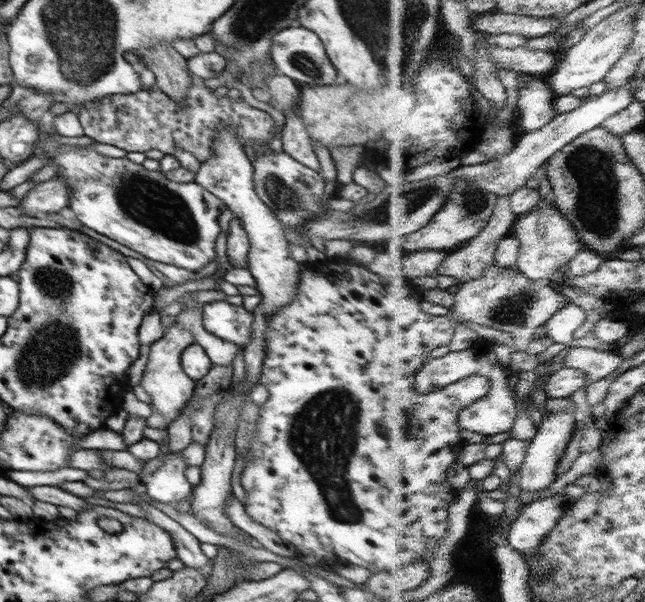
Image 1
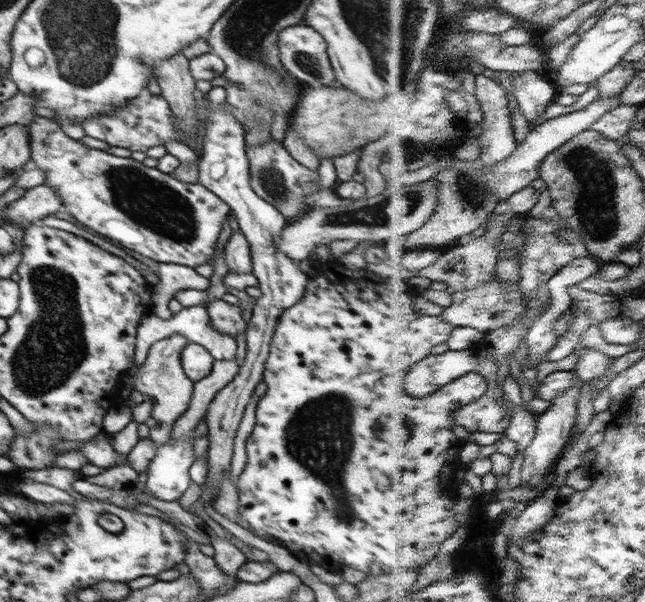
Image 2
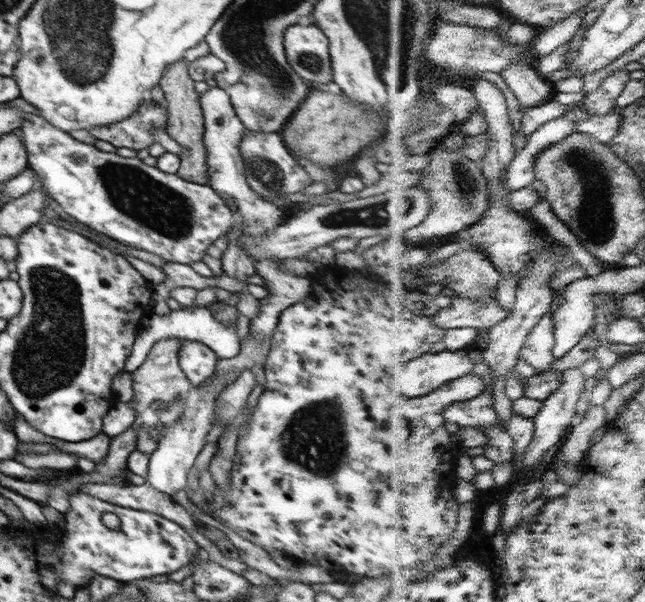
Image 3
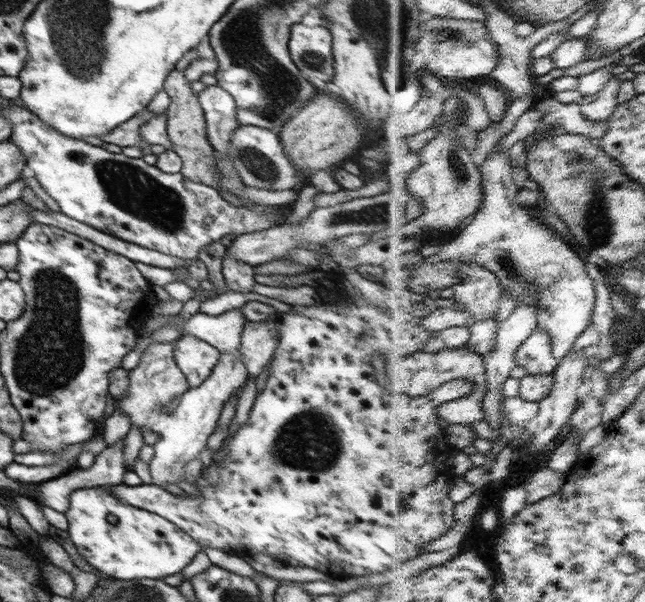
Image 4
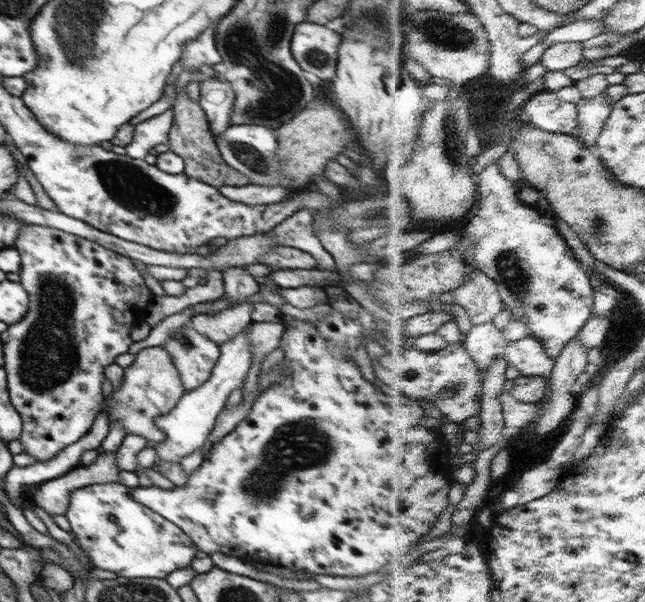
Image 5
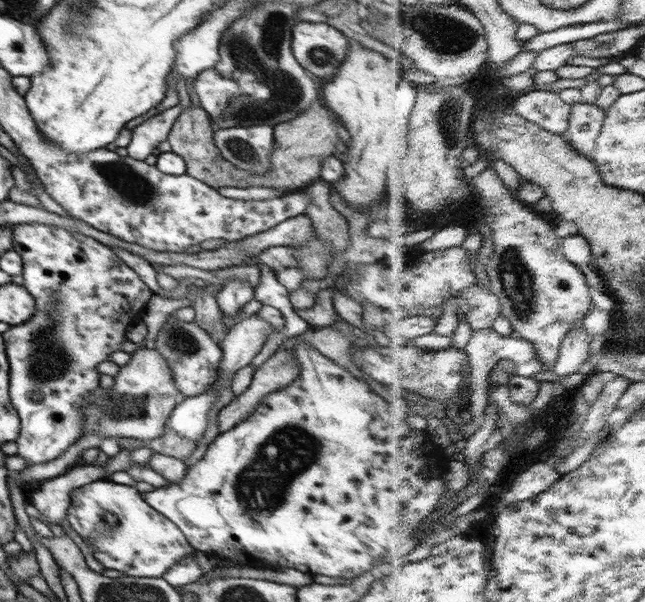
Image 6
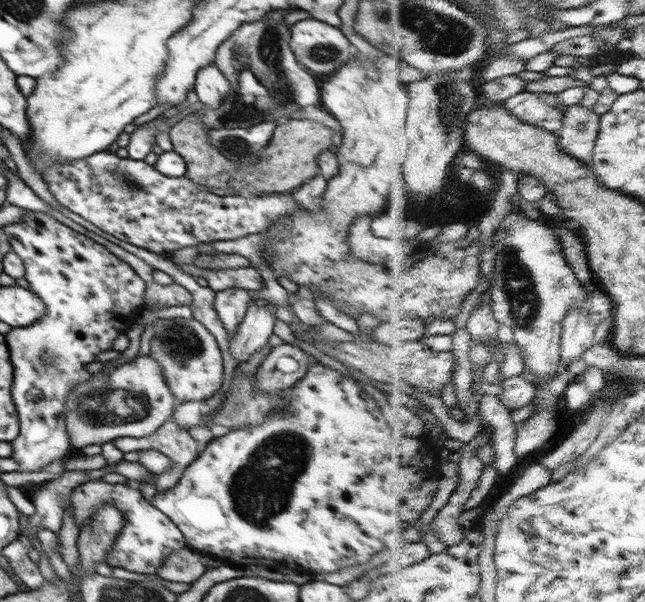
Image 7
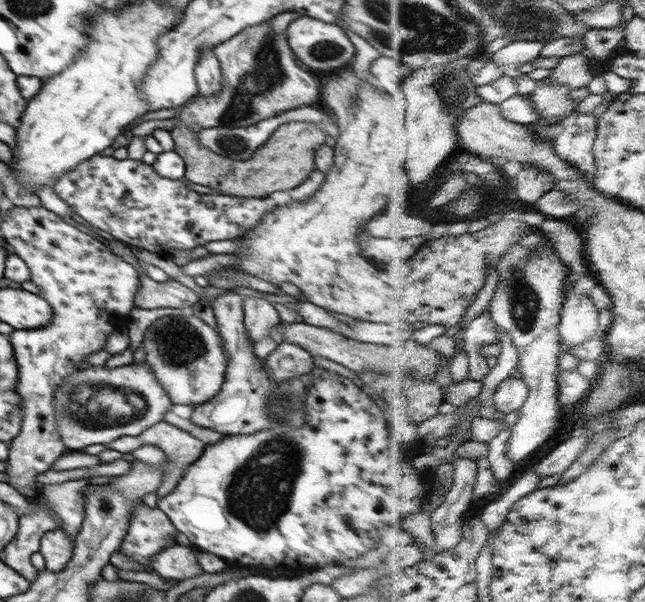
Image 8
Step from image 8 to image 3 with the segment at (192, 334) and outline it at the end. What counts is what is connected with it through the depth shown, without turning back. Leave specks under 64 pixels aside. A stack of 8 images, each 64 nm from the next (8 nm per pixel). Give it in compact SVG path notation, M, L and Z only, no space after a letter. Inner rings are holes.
M182 342L178 352L180 368L194 387L211 378L217 367L218 356L200 342Z

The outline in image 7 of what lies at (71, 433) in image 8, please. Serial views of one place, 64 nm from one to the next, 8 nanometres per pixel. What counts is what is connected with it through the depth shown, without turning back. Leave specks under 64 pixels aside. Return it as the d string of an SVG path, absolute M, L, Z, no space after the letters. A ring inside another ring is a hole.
M150 354L133 360L109 373L92 373L85 385L73 388L65 400L65 421L69 443L73 449L89 444L111 442L129 436L140 438L153 433L163 422L171 419L176 398L165 383L162 367Z

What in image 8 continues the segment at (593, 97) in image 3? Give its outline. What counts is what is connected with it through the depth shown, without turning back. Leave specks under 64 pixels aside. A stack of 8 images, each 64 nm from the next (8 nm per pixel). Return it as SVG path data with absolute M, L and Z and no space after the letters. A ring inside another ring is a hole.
M575 110L562 124L563 128L555 136L555 146L557 153L574 166L577 166L581 172L593 175L597 170L597 156L595 153L595 144L599 135L599 118L590 114L584 114Z

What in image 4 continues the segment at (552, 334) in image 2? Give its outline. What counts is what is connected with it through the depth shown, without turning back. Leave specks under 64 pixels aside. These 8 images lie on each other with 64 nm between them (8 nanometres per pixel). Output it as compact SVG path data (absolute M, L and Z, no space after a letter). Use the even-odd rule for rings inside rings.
M539 327L536 332L518 349L516 361L526 367L529 374L552 374L560 367L562 360L553 351L553 337L547 328Z

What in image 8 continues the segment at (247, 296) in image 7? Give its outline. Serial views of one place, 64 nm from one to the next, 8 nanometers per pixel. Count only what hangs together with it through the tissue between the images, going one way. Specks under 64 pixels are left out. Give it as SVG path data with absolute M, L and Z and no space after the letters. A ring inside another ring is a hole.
M233 290L220 292L220 295L211 301L213 311L217 320L219 334L226 343L226 349L230 354L230 361L227 364L225 372L225 379L222 383L218 394L205 403L194 406L193 412L189 419L202 428L210 428L214 432L219 432L222 436L234 436L235 434L256 434L261 430L270 430L277 424L285 424L286 426L293 426L298 428L307 422L307 402L304 398L307 397L307 384L311 378L323 378L323 374L331 374L334 372L320 367L320 365L313 365L309 373L302 376L291 378L282 382L276 382L273 376L270 376L269 368L265 360L260 360L254 354L252 342L248 340L248 335L244 324L243 315L243 294L244 291Z

